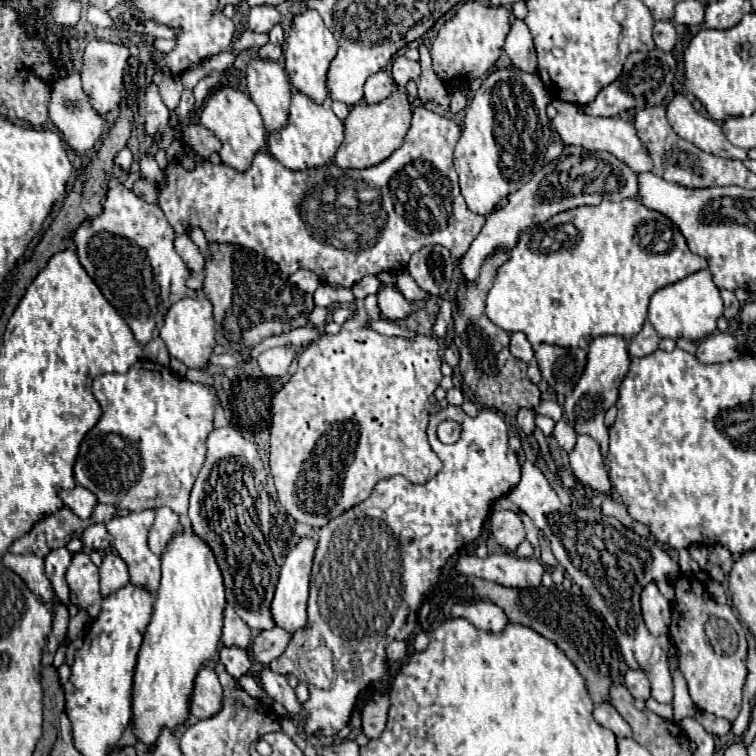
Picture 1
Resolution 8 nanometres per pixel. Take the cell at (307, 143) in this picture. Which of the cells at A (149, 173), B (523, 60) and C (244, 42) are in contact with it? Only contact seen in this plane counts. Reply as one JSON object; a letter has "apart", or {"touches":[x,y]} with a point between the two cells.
{"A":"apart","B":"apart","C":"apart"}

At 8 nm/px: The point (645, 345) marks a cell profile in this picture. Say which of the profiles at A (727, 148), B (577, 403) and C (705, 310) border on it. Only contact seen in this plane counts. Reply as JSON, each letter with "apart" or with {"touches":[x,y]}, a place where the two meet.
{"A":"apart","B":{"touches":[627,349]},"C":{"touches":[654,329]}}

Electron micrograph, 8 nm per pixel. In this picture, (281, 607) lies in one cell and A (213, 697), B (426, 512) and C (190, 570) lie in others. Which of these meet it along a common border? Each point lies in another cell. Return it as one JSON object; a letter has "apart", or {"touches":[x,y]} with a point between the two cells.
{"A":"apart","B":{"touches":[311,568]},"C":"apart"}

